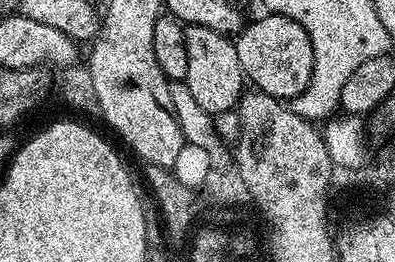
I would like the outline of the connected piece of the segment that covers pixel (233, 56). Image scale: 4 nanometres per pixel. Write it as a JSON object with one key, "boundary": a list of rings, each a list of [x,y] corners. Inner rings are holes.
{"boundary":[[[186,27],[188,73],[185,82],[192,91],[193,100],[213,117],[237,108],[244,94],[244,76],[239,50],[233,38],[216,33],[207,27]]]}

